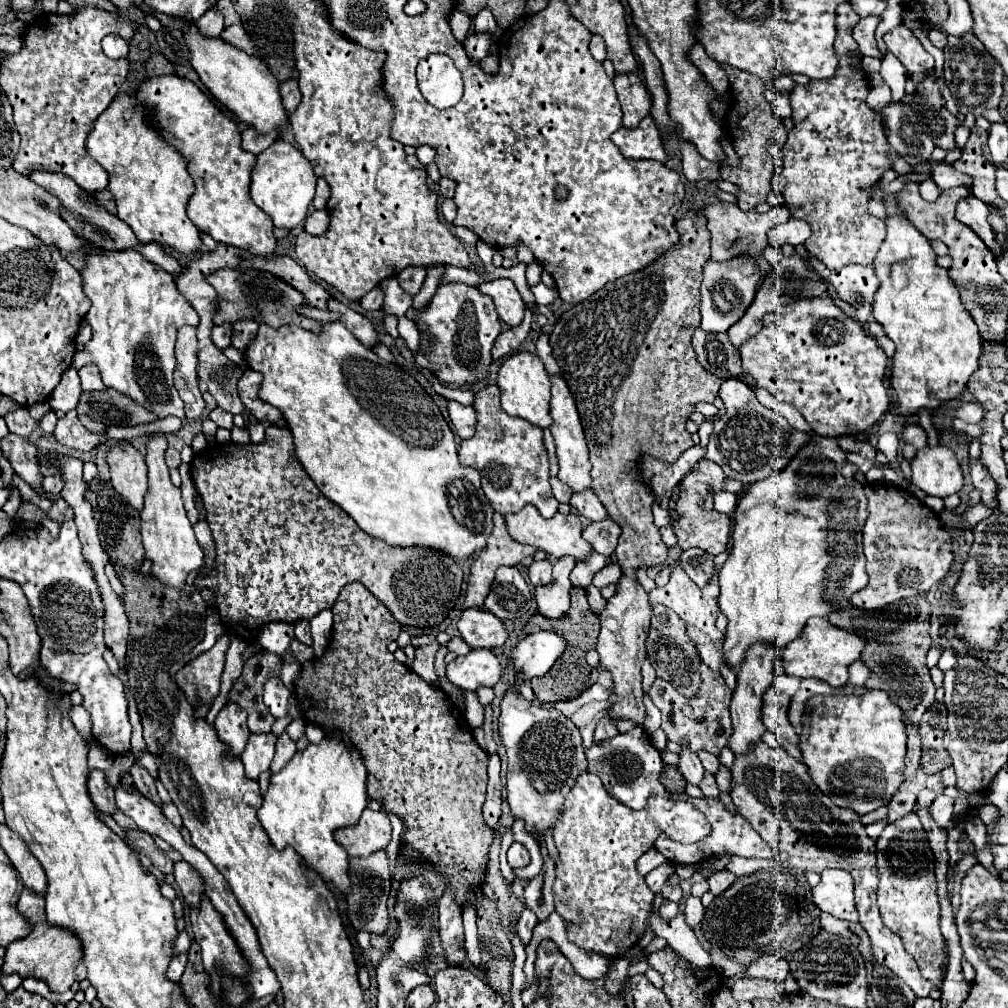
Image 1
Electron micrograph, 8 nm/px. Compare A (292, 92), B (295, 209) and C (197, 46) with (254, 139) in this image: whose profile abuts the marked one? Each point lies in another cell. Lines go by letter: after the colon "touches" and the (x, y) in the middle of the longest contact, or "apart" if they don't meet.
A: apart
B: touches (267, 147)
C: touches (261, 132)

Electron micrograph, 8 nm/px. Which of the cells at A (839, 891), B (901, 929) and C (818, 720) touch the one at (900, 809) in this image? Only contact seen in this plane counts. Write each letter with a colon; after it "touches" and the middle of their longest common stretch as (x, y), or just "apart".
A: apart
B: touches (899, 818)
C: touches (893, 795)

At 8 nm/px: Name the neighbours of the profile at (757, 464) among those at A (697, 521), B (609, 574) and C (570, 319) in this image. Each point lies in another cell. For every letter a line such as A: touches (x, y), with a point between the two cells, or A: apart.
A: touches (717, 465)
B: apart
C: touches (719, 387)

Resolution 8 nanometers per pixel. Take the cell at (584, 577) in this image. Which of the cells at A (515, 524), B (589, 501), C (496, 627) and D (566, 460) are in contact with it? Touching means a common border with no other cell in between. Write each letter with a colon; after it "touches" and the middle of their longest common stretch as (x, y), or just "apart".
A: touches (585, 558)
B: apart
C: apart
D: apart

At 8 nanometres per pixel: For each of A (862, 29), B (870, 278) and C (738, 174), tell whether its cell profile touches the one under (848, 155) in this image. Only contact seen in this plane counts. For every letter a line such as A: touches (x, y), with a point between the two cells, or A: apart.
A: touches (854, 39)
B: touches (852, 263)
C: touches (774, 175)

